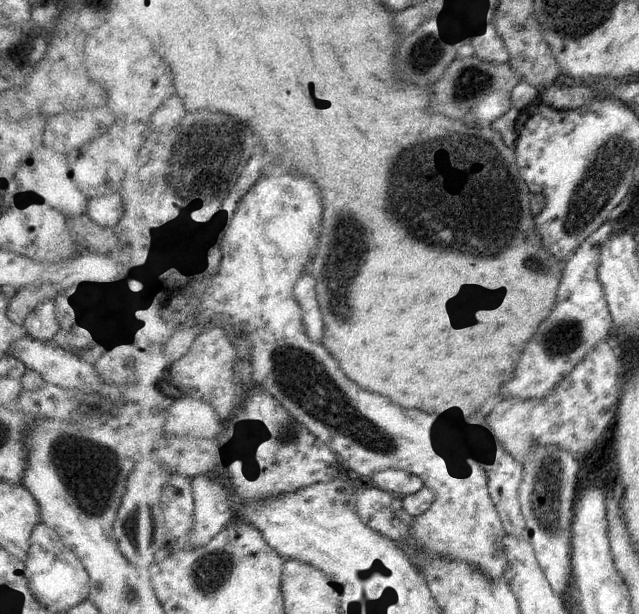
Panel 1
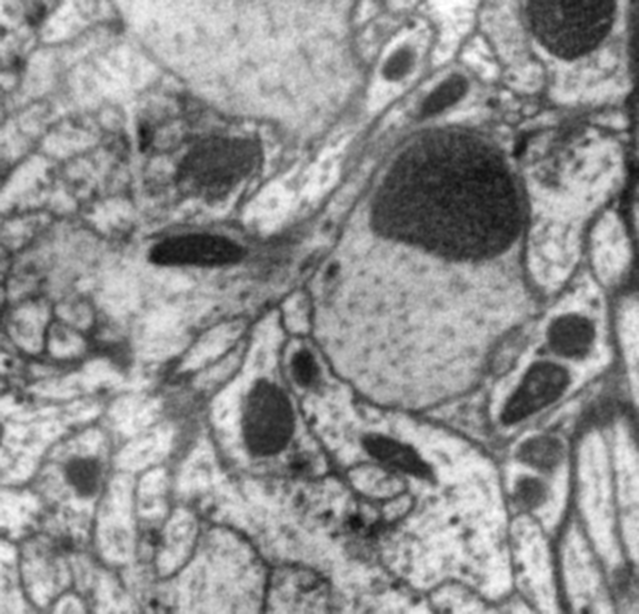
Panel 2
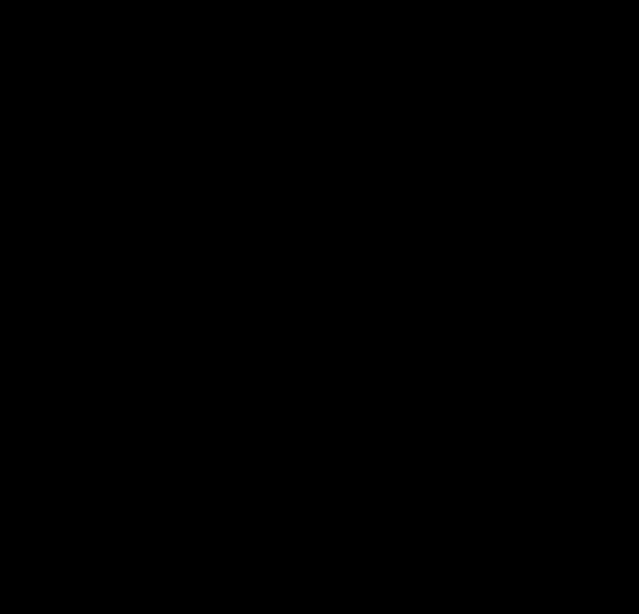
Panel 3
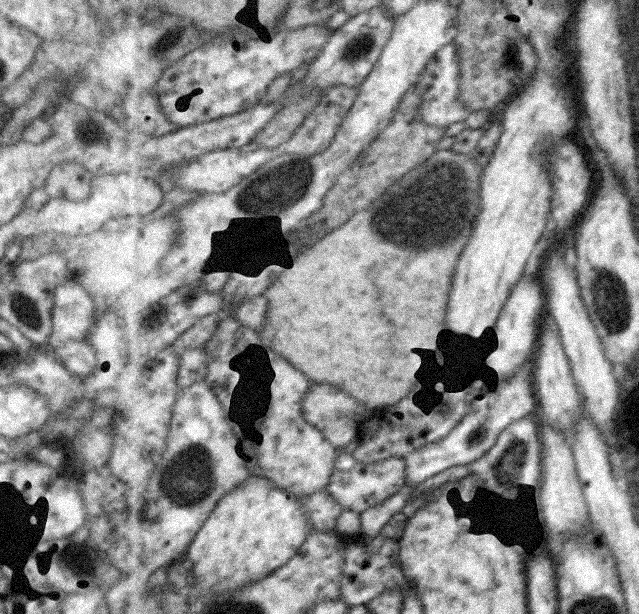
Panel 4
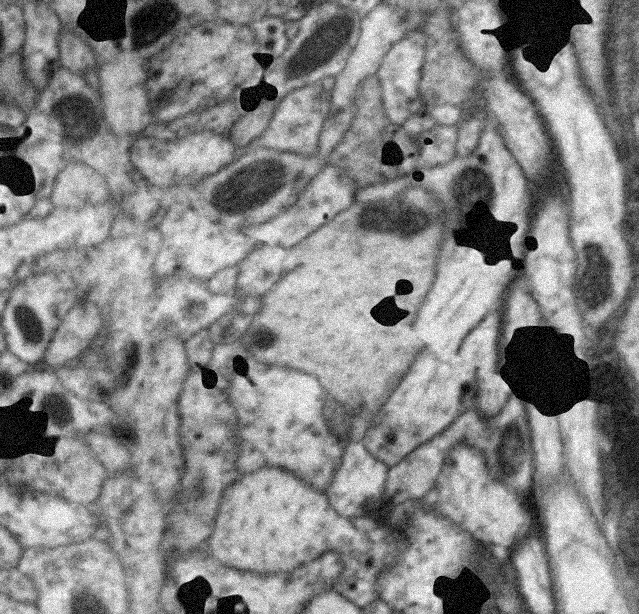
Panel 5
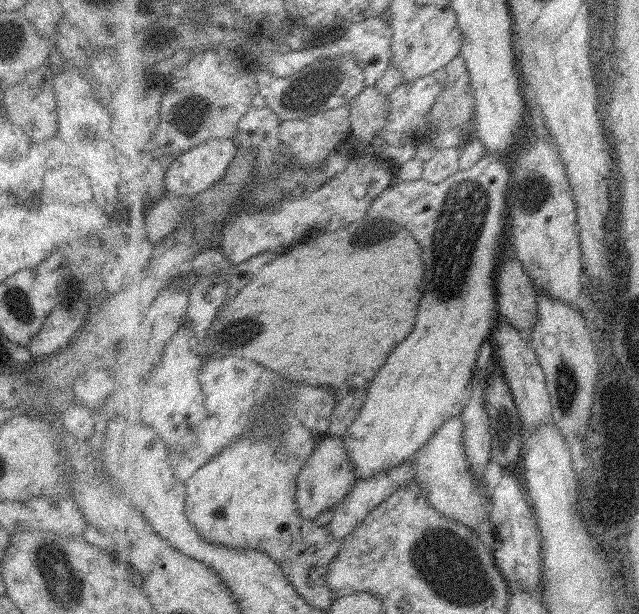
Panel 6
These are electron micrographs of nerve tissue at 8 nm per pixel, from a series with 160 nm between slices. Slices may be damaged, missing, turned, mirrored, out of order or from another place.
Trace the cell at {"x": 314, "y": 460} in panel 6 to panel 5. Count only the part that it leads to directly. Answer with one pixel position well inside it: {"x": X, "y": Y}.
{"x": 361, "y": 482}

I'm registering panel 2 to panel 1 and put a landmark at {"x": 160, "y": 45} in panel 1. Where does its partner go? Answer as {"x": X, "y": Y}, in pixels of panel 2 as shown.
{"x": 164, "y": 64}

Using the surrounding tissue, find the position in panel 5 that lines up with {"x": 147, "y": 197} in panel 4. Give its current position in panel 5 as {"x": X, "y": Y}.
{"x": 154, "y": 205}

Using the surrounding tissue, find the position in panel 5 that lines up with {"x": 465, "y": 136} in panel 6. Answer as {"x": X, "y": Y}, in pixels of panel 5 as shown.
{"x": 452, "y": 119}

